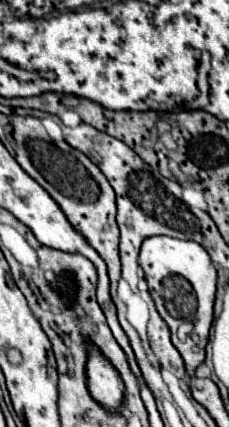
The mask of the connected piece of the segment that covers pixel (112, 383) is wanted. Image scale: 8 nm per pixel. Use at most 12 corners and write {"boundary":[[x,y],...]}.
{"boundary":[[91,347],[89,393],[109,411],[121,409],[123,381]]}

